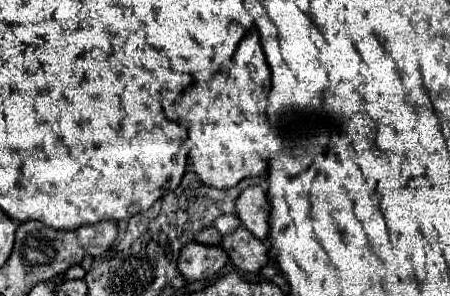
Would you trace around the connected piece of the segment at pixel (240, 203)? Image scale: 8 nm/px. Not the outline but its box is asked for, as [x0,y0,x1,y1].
[236,186,268,240]

